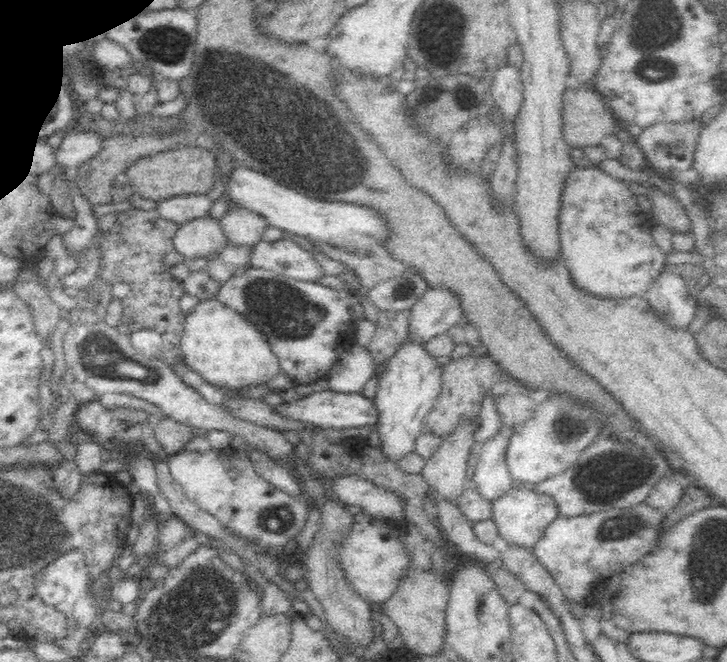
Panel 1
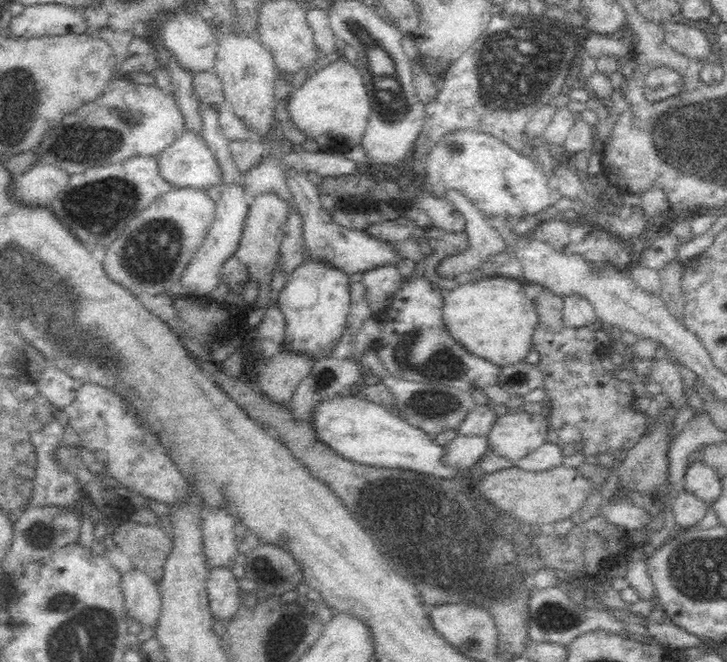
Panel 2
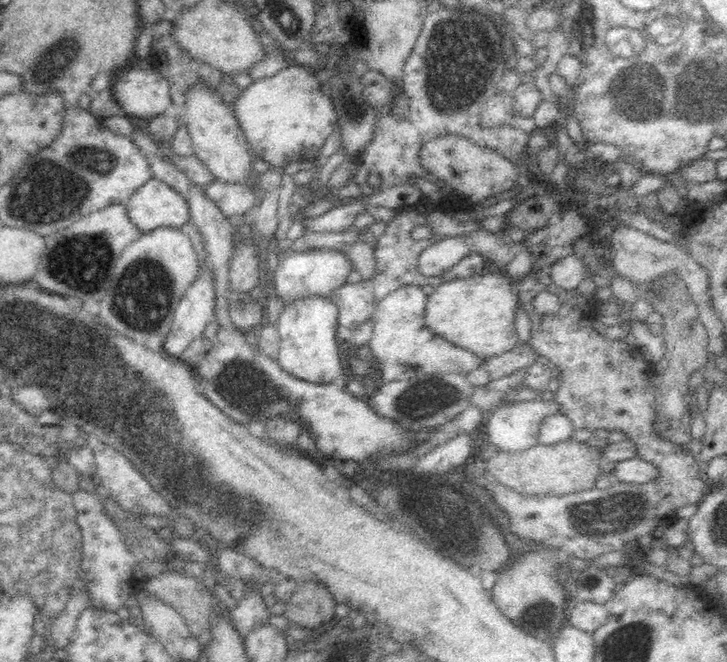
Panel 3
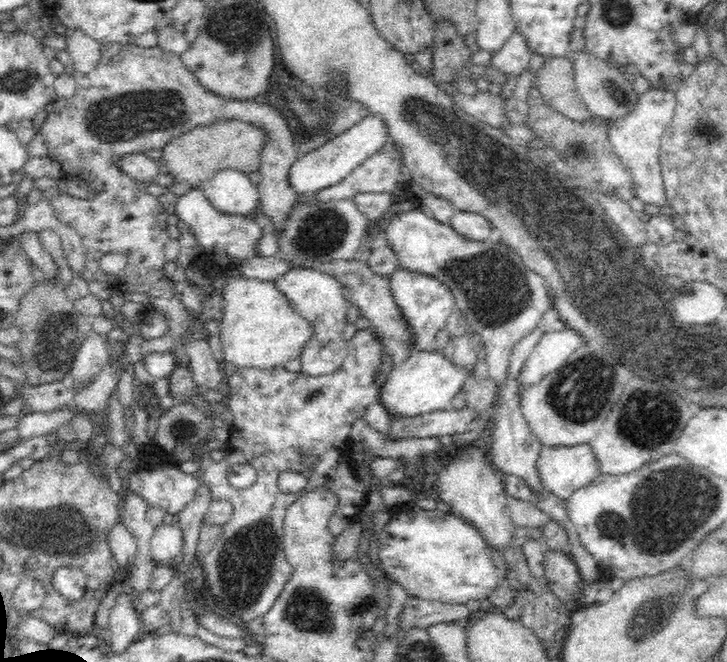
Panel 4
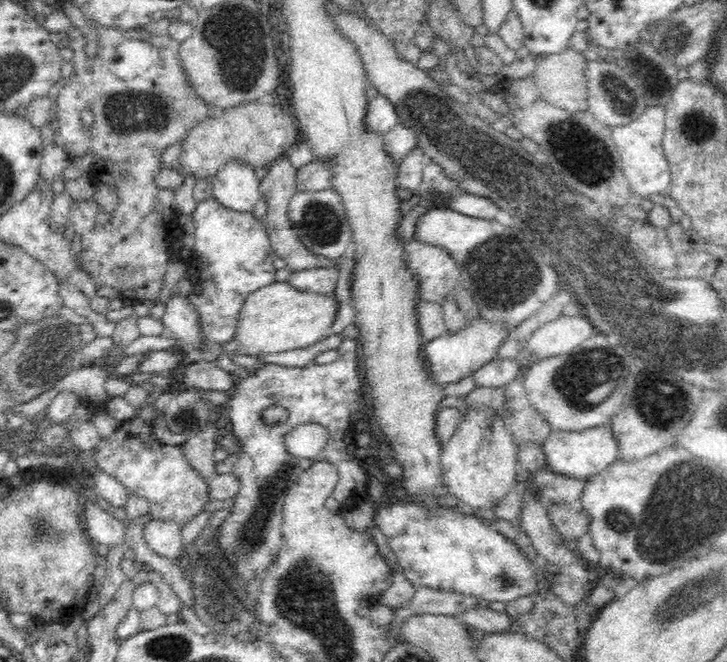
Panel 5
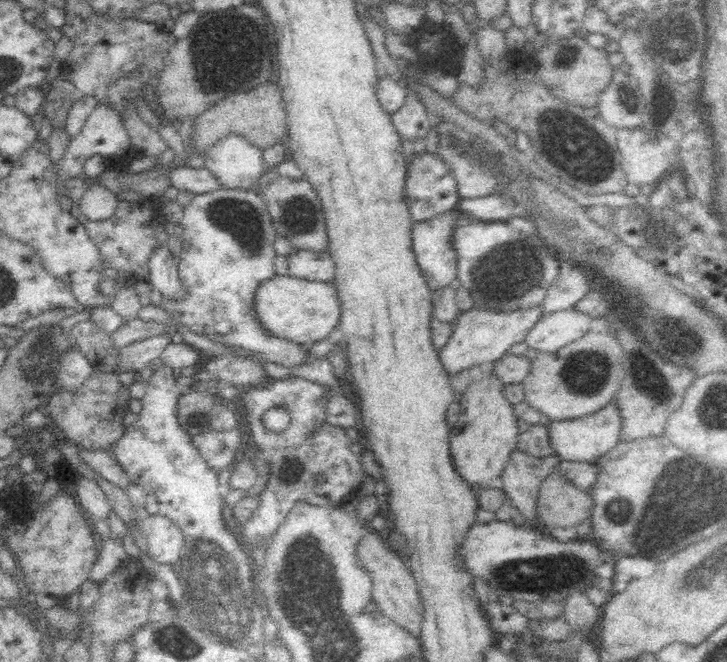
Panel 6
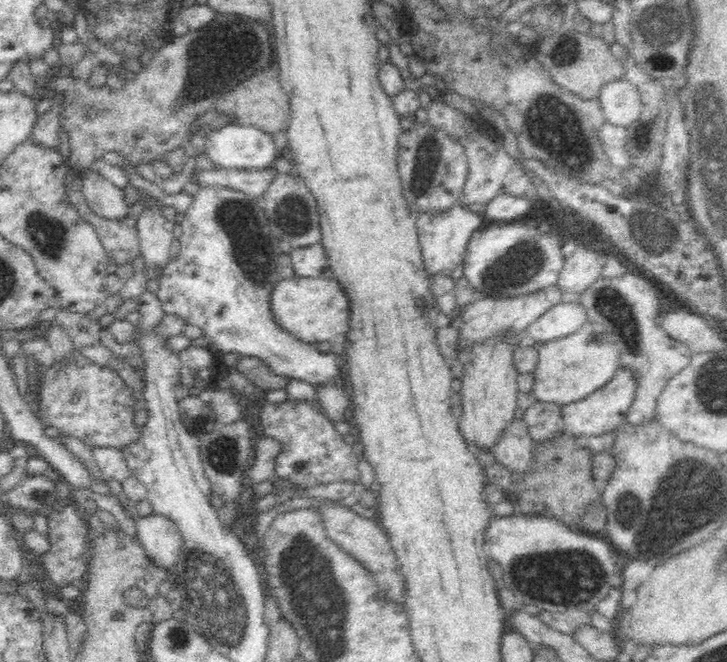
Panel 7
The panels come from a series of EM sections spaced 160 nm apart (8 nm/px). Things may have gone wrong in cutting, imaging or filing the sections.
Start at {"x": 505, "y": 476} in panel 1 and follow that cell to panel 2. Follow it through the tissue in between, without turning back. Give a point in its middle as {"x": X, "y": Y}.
{"x": 203, "y": 274}

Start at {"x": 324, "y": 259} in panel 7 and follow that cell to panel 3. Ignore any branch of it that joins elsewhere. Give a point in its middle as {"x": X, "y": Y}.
{"x": 401, "y": 341}

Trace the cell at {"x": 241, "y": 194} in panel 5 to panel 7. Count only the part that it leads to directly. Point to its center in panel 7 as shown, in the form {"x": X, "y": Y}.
{"x": 234, "y": 146}

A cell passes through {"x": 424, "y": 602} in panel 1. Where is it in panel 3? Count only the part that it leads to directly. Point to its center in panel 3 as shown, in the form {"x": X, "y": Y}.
{"x": 214, "y": 32}

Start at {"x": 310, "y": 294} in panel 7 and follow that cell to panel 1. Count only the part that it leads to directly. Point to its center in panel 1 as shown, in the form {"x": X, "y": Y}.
{"x": 228, "y": 352}

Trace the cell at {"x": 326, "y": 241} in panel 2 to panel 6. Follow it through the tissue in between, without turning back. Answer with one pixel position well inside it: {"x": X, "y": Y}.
{"x": 479, "y": 338}

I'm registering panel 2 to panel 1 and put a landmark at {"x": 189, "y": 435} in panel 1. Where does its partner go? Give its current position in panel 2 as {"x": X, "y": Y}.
{"x": 537, "y": 225}

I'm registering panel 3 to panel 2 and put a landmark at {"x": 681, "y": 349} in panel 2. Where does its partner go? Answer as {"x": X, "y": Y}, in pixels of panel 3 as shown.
{"x": 679, "y": 296}

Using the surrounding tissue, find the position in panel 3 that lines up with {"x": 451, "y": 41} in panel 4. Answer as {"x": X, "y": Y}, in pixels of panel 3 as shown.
{"x": 307, "y": 648}

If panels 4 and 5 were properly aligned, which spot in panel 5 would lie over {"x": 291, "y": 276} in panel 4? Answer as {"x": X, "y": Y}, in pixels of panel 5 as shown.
{"x": 292, "y": 283}

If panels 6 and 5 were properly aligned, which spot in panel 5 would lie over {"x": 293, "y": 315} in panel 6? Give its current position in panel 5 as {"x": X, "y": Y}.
{"x": 296, "y": 315}

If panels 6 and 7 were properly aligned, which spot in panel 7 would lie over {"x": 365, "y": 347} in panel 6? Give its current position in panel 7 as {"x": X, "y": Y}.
{"x": 366, "y": 351}

